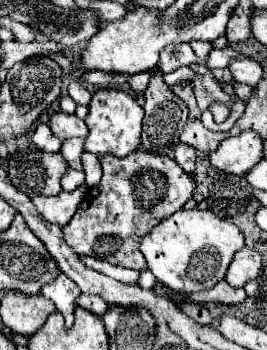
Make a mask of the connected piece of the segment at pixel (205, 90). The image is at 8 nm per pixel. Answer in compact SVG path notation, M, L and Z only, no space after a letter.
M211 72L195 76L191 84L193 84L193 94L201 110L205 110L211 102L223 102L227 108L233 106L233 98L223 90L221 82Z

